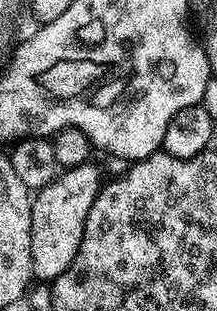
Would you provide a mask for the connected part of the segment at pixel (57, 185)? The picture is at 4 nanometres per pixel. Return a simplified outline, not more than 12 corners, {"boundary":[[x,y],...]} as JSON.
{"boundary":[[95,163],[63,169],[31,203],[31,276],[73,263],[105,184]]}

